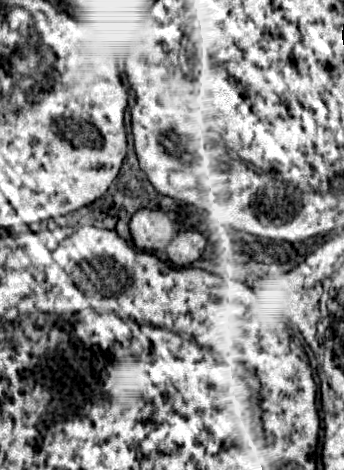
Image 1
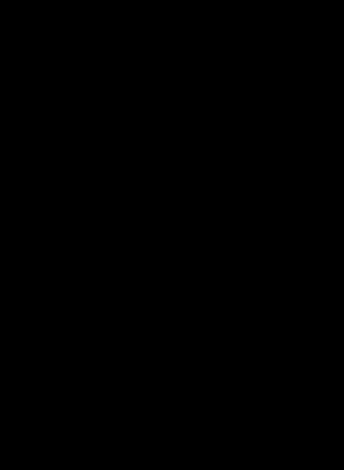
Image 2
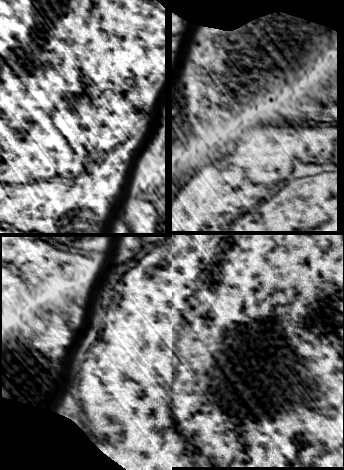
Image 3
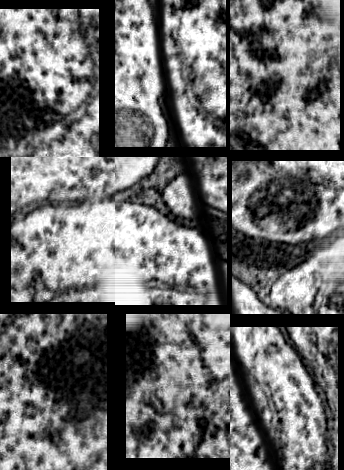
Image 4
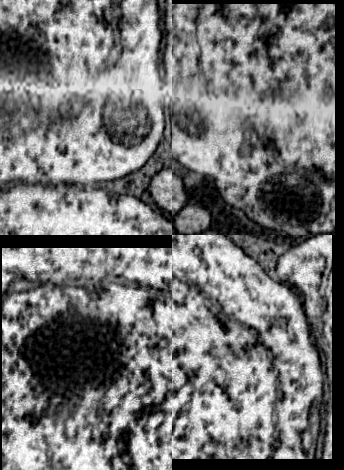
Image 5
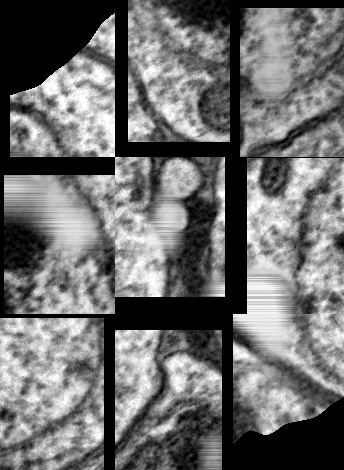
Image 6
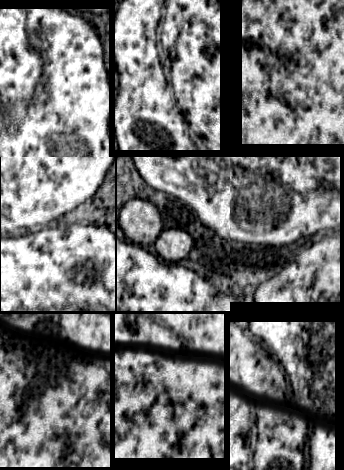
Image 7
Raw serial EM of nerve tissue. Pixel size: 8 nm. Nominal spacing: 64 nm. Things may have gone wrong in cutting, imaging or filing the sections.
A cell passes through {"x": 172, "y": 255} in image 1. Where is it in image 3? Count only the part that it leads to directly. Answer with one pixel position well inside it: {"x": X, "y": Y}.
{"x": 142, "y": 219}

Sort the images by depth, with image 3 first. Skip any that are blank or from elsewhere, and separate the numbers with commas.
3, 6, 5, 4, 7, 1

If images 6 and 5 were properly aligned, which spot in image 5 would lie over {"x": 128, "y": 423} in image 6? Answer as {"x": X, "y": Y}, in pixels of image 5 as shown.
{"x": 309, "y": 338}

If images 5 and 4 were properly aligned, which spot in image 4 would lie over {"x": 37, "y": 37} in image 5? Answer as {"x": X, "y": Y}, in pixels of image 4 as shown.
{"x": 23, "y": 77}

